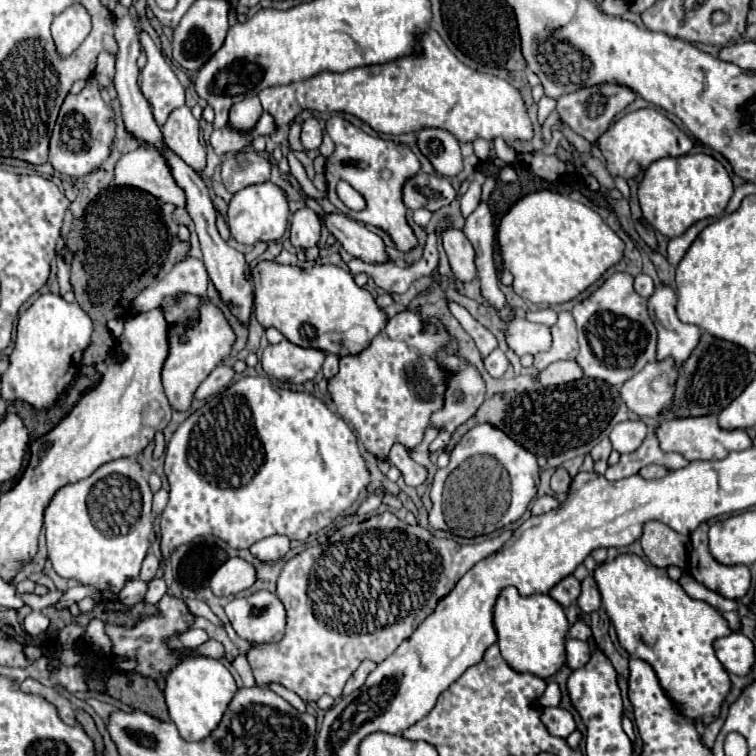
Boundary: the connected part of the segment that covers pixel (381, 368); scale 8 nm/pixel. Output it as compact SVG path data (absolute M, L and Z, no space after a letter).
M404 311L394 315L388 321L388 325L372 339L372 345L364 349L364 353L360 353L360 357L342 357L338 375L328 381L328 391L338 409L338 415L352 425L362 445L376 457L386 457L396 441L400 441L406 449L416 447L424 437L424 431L428 427L428 417L442 405L446 389L444 385L446 373L434 361L434 355L438 349L452 351L450 347L452 337L442 327L440 329L428 327L428 331L422 331L422 323L424 319L414 311Z

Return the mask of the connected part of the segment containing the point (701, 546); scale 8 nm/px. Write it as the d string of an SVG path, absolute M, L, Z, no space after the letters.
M700 523L698 529L690 535L692 539L692 553L688 571L690 575L706 585L708 589L728 597L728 599L740 599L748 593L752 577L746 565L732 565L726 567L718 563L710 551L708 551L708 523Z

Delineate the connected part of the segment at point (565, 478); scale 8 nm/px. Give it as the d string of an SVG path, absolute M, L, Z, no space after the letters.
M562 467L556 469L556 473L554 473L554 477L552 477L552 491L554 491L554 493L564 493L564 491L568 491L570 483L572 483L572 479L570 479L568 471L562 469Z

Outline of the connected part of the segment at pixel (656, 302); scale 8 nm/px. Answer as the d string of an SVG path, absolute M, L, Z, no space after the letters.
M656 287L648 299L648 311L658 329L656 361L672 359L680 369L682 363L692 355L694 347L700 343L702 333L696 325L686 325L678 319L676 301L678 297L670 287Z

